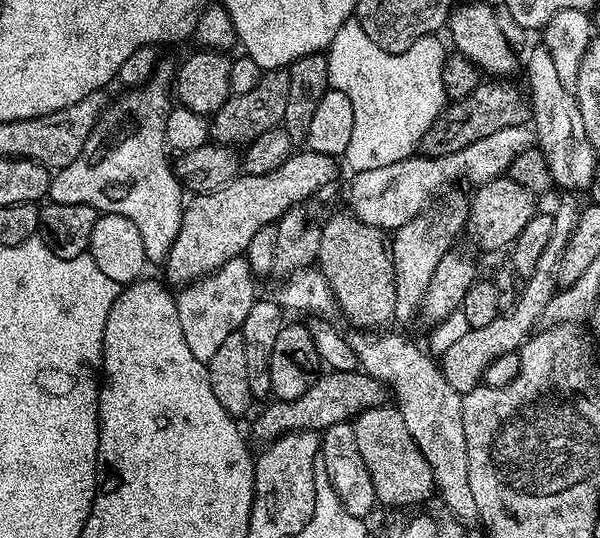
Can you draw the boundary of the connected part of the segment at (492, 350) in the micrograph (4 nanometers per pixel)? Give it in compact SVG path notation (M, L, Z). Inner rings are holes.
M566 197L570 199L564 200L557 209L553 210L554 226L553 232L550 235L549 242L546 243L546 248L542 251L541 258L538 259L537 266L531 275L525 280L519 295L516 298L516 303L514 308L510 313L503 313L491 320L490 323L485 325L485 327L468 329L466 334L462 335L461 338L453 344L453 346L448 347L444 353L439 356L438 364L440 369L443 371L444 378L450 383L452 387L460 394L465 394L470 392L470 390L476 389L477 385L481 384L484 378L484 373L486 367L498 359L500 355L506 355L510 353L515 353L519 348L526 342L531 333L535 330L534 326L536 323L543 318L545 307L547 303L550 303L550 299L553 298L555 292L557 292L558 286L556 284L557 269L560 266L561 255L565 253L565 247L569 243L570 235L574 227L580 219L581 206L577 204L574 200L575 198Z

